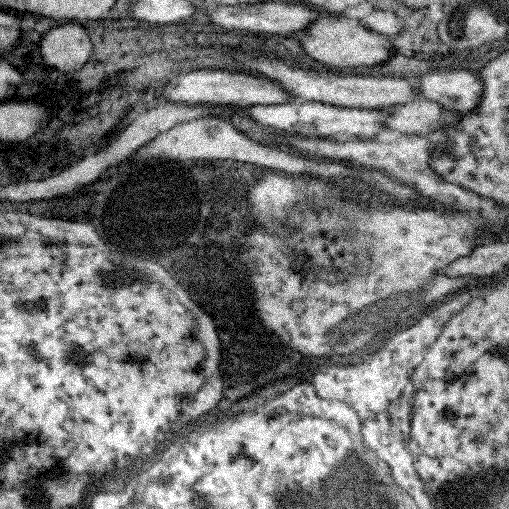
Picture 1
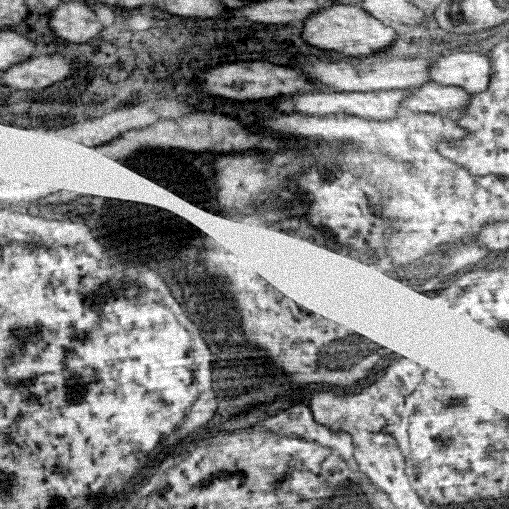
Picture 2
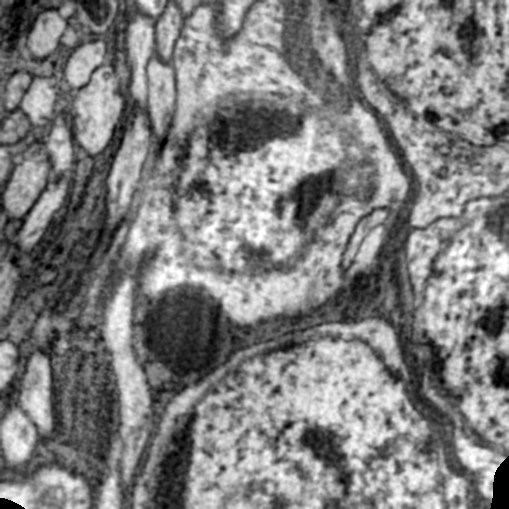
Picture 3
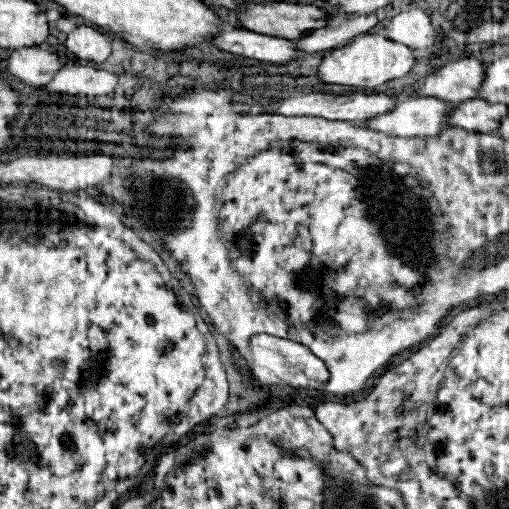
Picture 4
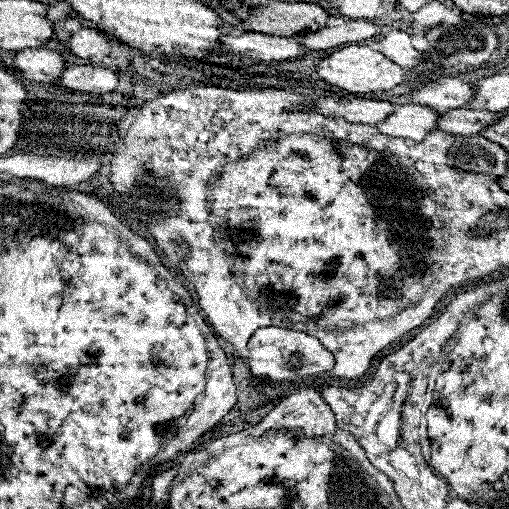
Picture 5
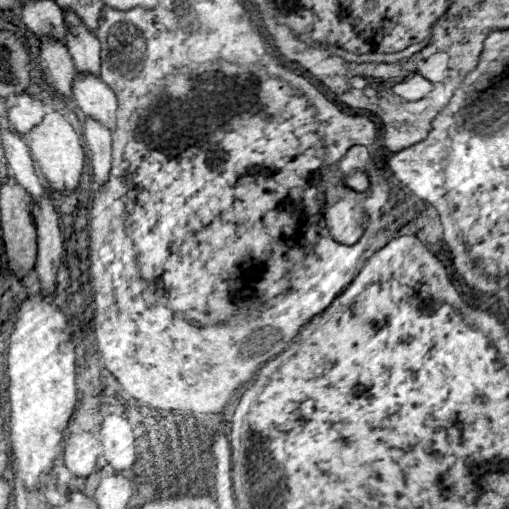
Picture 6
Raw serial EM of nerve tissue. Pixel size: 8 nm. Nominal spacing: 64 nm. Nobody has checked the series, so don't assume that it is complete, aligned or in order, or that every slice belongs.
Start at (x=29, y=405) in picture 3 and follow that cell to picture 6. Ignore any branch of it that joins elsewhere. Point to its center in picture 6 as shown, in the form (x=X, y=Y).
(x=119, y=445)

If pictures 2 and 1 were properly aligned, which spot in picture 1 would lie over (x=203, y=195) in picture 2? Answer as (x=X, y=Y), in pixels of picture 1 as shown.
(x=191, y=200)

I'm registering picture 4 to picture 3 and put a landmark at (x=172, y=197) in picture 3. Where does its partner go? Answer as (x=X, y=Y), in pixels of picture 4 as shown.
(x=283, y=149)

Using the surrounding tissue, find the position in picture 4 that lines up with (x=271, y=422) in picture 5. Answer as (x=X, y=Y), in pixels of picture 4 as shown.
(x=263, y=432)

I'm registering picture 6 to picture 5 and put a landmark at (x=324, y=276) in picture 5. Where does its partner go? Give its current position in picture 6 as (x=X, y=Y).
(x=267, y=176)

